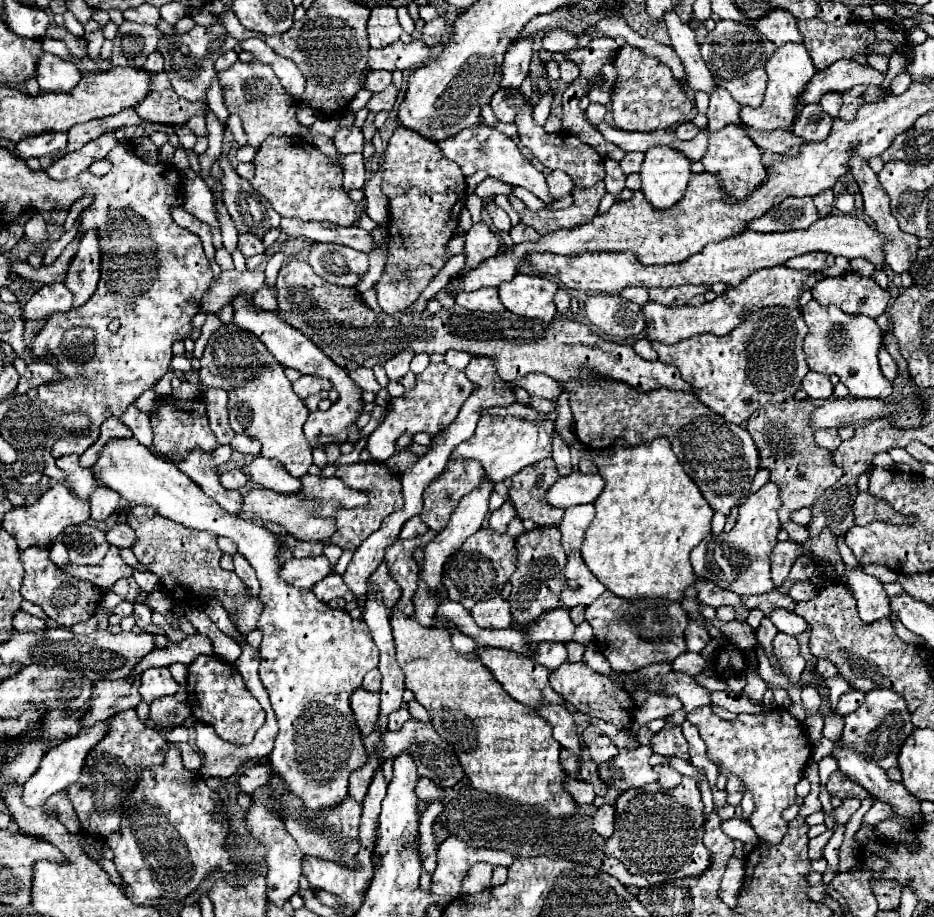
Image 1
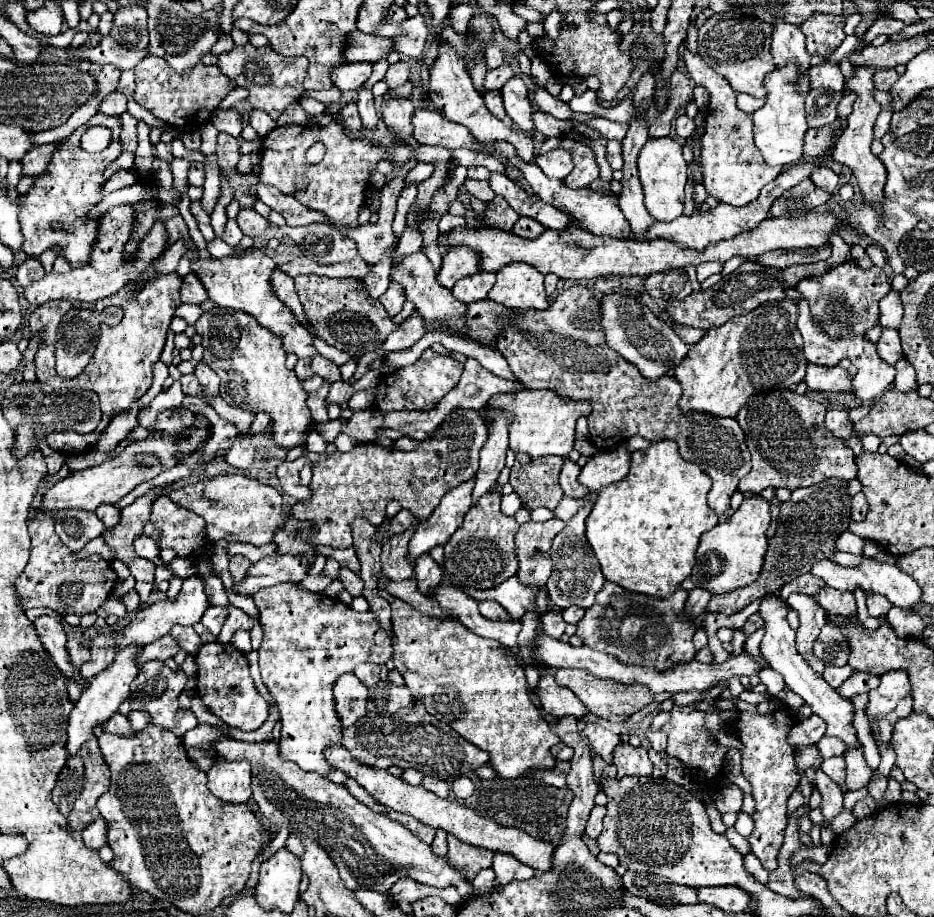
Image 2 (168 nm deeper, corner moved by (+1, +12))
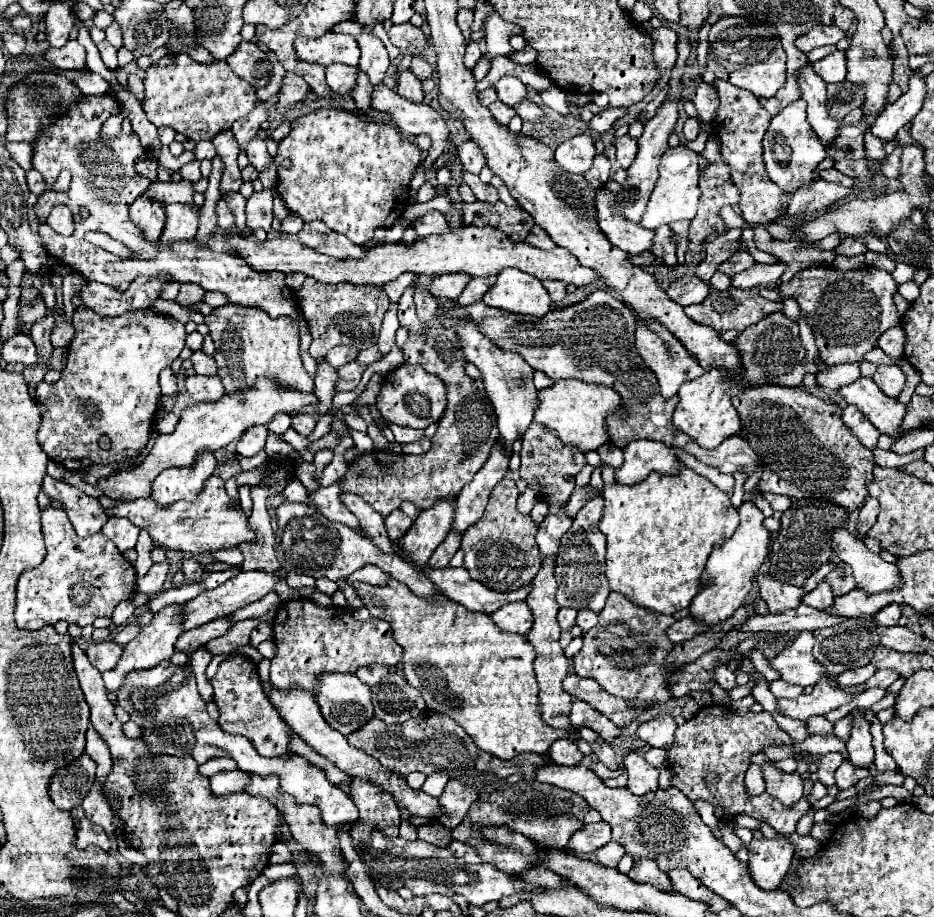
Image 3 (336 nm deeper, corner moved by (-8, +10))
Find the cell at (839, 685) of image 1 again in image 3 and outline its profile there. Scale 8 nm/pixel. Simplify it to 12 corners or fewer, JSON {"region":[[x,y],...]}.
{"region":[[872,664],[840,674],[840,686],[864,684],[876,672]]}

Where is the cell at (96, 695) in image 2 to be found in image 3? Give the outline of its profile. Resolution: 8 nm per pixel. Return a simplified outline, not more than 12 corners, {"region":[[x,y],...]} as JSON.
{"region":[[180,604],[156,612],[102,674],[118,694],[130,672],[150,670],[174,654]]}

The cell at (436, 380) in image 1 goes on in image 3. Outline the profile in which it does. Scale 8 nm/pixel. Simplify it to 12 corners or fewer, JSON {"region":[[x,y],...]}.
{"region":[[402,364],[376,408],[390,424],[426,428],[446,410],[442,378]]}

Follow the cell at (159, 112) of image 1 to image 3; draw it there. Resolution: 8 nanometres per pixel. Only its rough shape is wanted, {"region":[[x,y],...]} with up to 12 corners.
{"region":[[166,54],[146,70],[154,126],[212,140],[256,108],[224,60]]}

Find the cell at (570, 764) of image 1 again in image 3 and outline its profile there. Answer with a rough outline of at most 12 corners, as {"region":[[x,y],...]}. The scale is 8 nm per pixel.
{"region":[[570,738],[554,742],[548,756],[558,766],[576,766],[584,754]]}

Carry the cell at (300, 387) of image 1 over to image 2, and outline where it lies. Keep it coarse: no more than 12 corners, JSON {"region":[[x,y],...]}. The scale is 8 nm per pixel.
{"region":[[317,354],[311,362],[323,380],[341,380],[339,366]]}

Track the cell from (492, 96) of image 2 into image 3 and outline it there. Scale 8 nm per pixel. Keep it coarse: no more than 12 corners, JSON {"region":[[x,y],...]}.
{"region":[[500,100],[490,104],[492,116],[506,126],[514,116],[510,106]]}

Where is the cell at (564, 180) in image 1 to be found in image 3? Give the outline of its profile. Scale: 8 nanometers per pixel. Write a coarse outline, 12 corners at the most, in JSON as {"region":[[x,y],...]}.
{"region":[[574,136],[554,150],[566,172],[584,174],[596,154],[594,138]]}

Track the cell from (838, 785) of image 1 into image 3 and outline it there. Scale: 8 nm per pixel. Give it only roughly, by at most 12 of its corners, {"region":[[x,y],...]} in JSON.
{"region":[[848,760],[836,770],[836,786],[852,788],[868,776],[868,770],[856,768]]}

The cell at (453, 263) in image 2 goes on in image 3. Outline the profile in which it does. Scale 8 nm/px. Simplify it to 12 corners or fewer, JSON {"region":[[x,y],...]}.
{"region":[[440,274],[432,284],[436,298],[458,300],[470,274]]}

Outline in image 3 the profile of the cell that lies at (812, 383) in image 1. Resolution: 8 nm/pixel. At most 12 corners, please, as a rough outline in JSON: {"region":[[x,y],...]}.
{"region":[[872,378],[838,388],[882,432],[900,438],[904,404]]}

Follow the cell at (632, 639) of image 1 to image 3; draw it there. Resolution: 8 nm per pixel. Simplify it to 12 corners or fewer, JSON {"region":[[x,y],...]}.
{"region":[[610,592],[574,670],[628,702],[668,702],[674,616]]}

